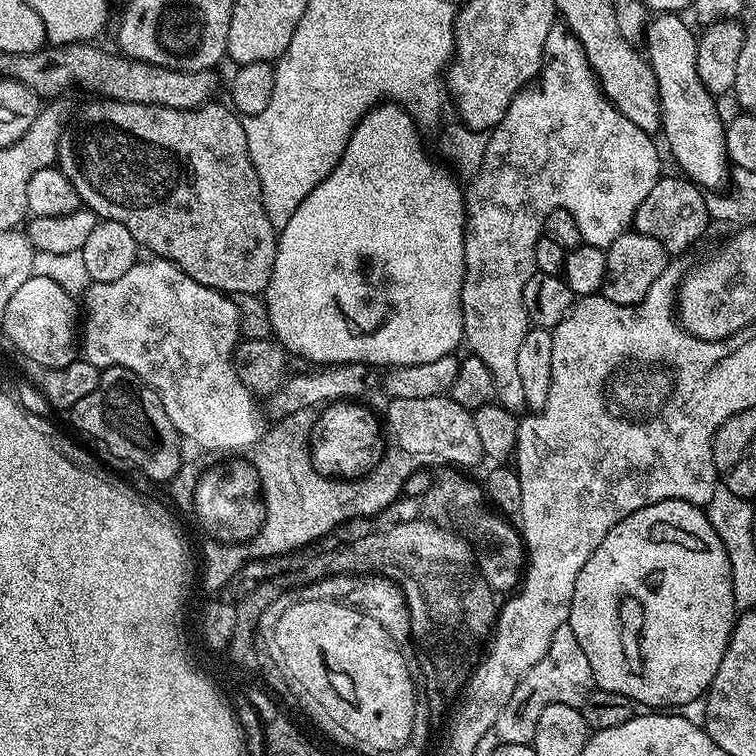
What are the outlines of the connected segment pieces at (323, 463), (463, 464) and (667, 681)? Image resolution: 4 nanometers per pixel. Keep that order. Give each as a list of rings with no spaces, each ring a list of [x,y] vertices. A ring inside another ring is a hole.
[[[337,401],[337,402],[331,403],[330,405],[327,405],[317,415],[315,426],[312,427],[312,436],[309,440],[309,448],[312,451],[313,463],[315,464],[317,470],[323,476],[331,476],[335,479],[357,479],[357,478],[363,477],[364,475],[367,475],[369,470],[373,467],[373,464],[377,455],[376,450],[378,448],[378,442],[380,440],[380,432],[382,436],[382,426],[381,426],[381,423],[379,426],[375,416],[368,409],[360,406],[359,404],[360,403],[358,402]]]
[[[451,395],[435,396],[434,398],[398,398],[397,400],[388,400],[388,426],[386,422],[386,432],[392,435],[392,440],[397,449],[406,454],[423,456],[425,461],[445,460],[448,464],[457,464],[457,469],[467,470],[472,468],[479,460],[485,459],[482,450],[482,438],[478,438],[476,427],[474,427],[474,418],[472,412],[467,408],[458,406]]]
[[[663,500],[657,504],[646,506],[618,522],[606,538],[586,558],[586,566],[578,574],[574,582],[574,598],[570,602],[568,625],[574,630],[574,638],[578,638],[578,646],[582,646],[582,654],[586,654],[586,662],[590,662],[593,685],[601,692],[613,692],[630,698],[633,705],[645,704],[648,710],[678,710],[684,704],[692,704],[707,693],[714,682],[714,674],[718,674],[718,666],[722,666],[722,654],[726,654],[732,627],[736,625],[738,609],[734,602],[732,589],[732,571],[730,558],[726,558],[726,550],[714,530],[710,526],[707,511],[695,504],[687,504],[685,500]]]

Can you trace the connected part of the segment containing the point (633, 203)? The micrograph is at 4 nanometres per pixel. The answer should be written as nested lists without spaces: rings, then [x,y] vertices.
[[[557,22],[553,24],[550,34],[546,34],[544,63],[538,77],[539,84],[540,88],[528,86],[521,90],[513,98],[506,110],[506,114],[502,118],[502,122],[491,129],[488,145],[486,146],[486,154],[482,158],[476,175],[471,177],[469,184],[472,185],[467,185],[464,193],[464,281],[462,282],[462,294],[460,295],[462,318],[464,319],[463,343],[466,348],[468,344],[467,351],[471,355],[482,358],[482,362],[486,362],[486,366],[490,369],[490,374],[494,374],[496,400],[498,403],[503,408],[511,408],[513,410],[520,410],[520,408],[523,409],[525,407],[526,390],[522,390],[522,378],[518,374],[518,345],[521,344],[522,338],[526,338],[530,325],[526,314],[526,306],[522,302],[522,290],[526,290],[526,282],[530,282],[532,273],[536,271],[534,246],[543,233],[546,214],[550,214],[550,210],[558,210],[559,208],[570,210],[570,214],[574,214],[574,222],[578,222],[581,241],[590,246],[598,246],[607,250],[614,242],[614,238],[618,238],[624,232],[629,231],[630,225],[635,219],[638,206],[642,204],[646,194],[650,194],[650,190],[654,190],[657,180],[662,175],[660,156],[655,144],[652,142],[653,137],[649,133],[643,132],[638,126],[634,126],[634,122],[630,122],[630,118],[623,116],[604,97],[604,93],[600,91],[600,85],[597,84],[595,76],[592,75],[592,68],[588,64],[588,59],[582,50],[582,46],[575,36],[564,27],[563,23]]]

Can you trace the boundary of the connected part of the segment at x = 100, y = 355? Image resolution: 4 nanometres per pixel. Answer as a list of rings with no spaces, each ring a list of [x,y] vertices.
[[[154,259],[145,264],[135,263],[133,267],[123,274],[117,281],[106,282],[105,284],[89,283],[87,292],[82,296],[82,356],[88,360],[95,368],[101,370],[105,368],[124,368],[131,375],[135,376],[137,381],[143,382],[151,391],[156,393],[158,402],[162,402],[162,410],[166,410],[166,418],[176,428],[177,433],[185,441],[197,444],[200,448],[209,448],[212,452],[228,452],[224,454],[236,454],[239,448],[244,450],[251,449],[252,445],[259,442],[262,435],[260,428],[260,412],[256,409],[258,404],[257,397],[253,396],[236,373],[237,361],[234,357],[237,355],[236,339],[241,339],[240,333],[240,312],[237,308],[237,301],[229,298],[223,292],[216,292],[212,288],[202,286],[194,282],[171,260]]]

